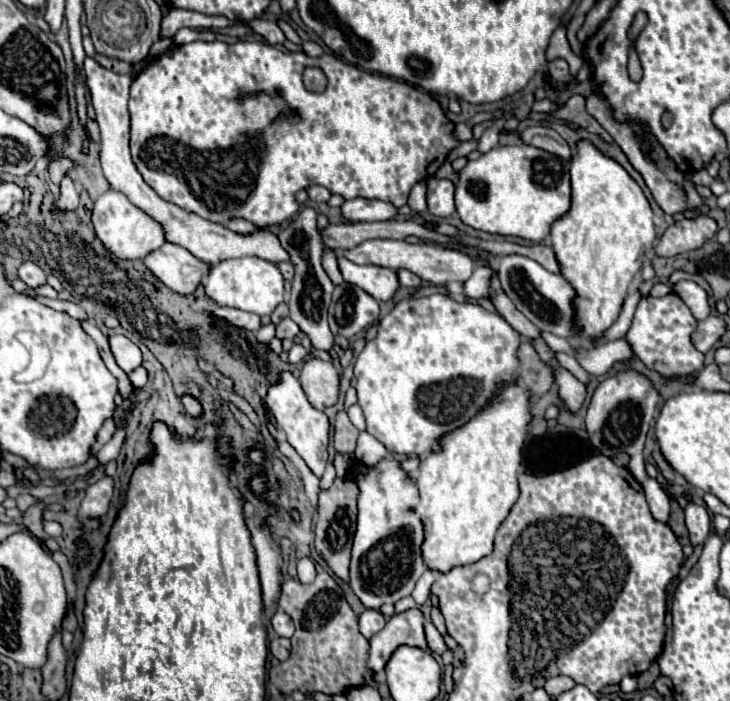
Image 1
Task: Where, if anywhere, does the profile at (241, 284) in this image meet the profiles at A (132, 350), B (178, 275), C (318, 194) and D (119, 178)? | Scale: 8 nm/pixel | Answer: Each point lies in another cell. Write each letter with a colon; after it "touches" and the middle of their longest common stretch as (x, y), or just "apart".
A: apart
B: touches (207, 275)
C: apart
D: touches (246, 256)

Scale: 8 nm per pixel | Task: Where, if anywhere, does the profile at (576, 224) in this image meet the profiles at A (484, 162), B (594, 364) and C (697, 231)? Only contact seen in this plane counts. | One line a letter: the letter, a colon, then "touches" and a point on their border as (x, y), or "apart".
A: touches (570, 200)
B: touches (585, 342)
C: touches (654, 243)

